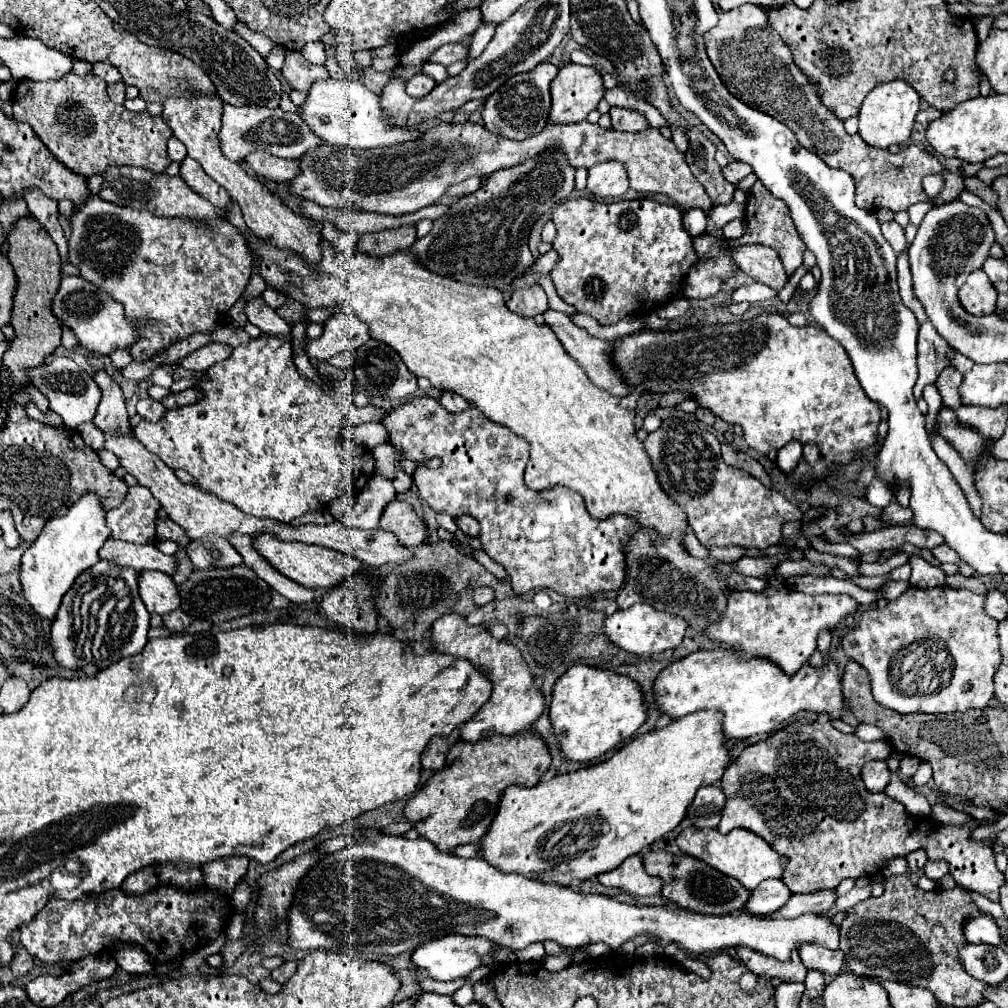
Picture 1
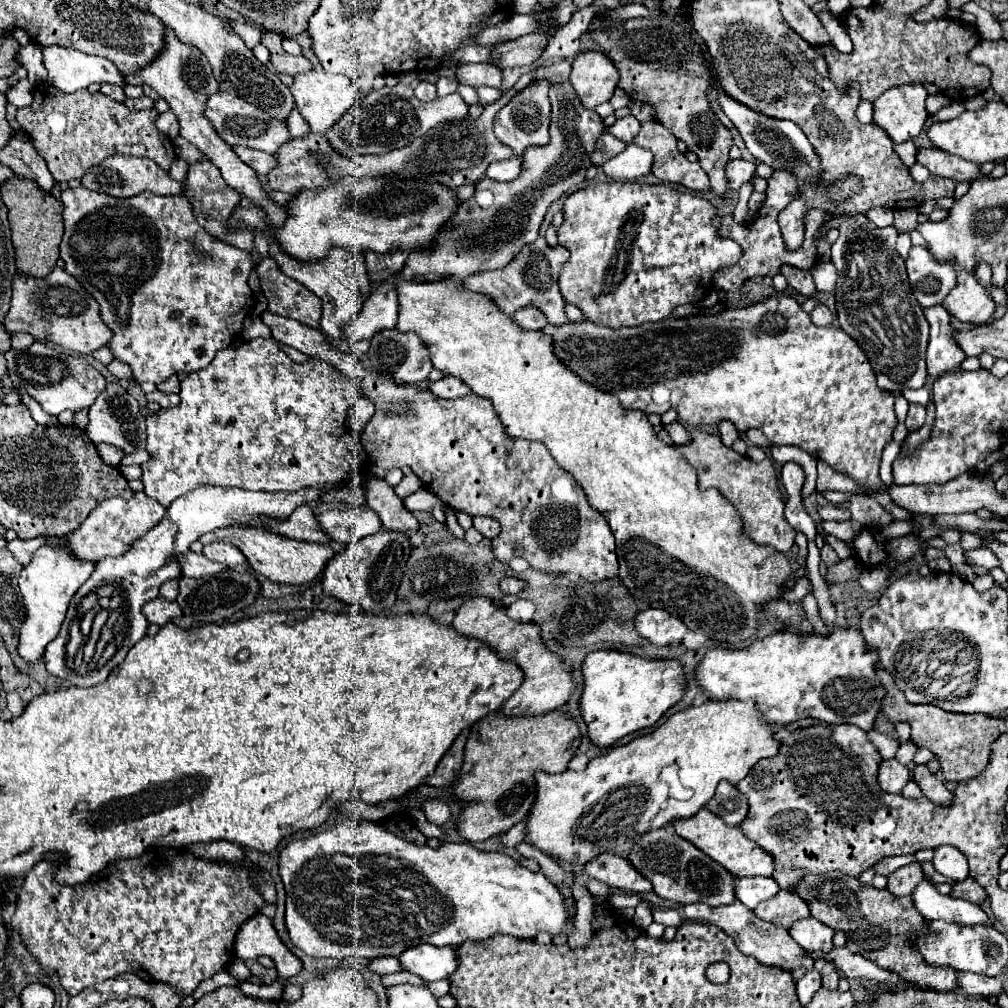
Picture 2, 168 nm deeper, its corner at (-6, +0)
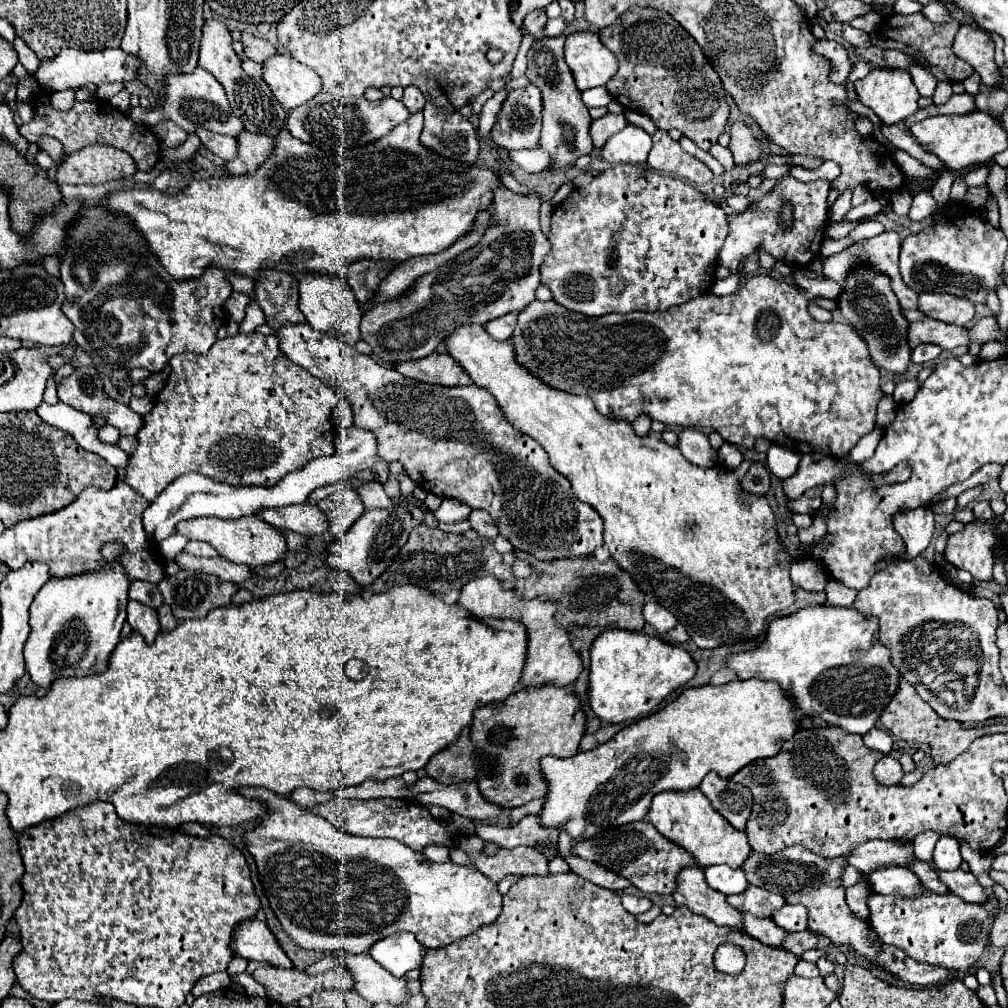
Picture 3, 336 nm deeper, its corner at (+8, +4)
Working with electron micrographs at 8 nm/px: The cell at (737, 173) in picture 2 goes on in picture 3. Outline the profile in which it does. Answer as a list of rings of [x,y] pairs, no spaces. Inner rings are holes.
[[[713,144],[713,148],[709,148],[709,152],[713,154],[713,158],[717,158],[725,166],[725,170],[733,168],[733,156],[731,156],[729,148],[725,148],[721,144]]]

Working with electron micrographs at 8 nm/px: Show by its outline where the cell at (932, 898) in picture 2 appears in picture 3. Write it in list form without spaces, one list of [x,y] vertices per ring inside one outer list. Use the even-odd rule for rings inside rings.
[[[893,864],[889,868],[875,868],[873,872],[863,874],[863,878],[867,880],[867,886],[873,892],[887,896],[911,896],[921,888],[919,878],[911,870],[897,868]]]

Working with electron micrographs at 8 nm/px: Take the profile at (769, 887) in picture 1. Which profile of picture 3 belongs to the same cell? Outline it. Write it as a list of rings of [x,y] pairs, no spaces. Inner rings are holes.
[[[707,866],[705,882],[721,894],[741,894],[749,886],[745,872],[741,868],[733,870],[729,866]]]

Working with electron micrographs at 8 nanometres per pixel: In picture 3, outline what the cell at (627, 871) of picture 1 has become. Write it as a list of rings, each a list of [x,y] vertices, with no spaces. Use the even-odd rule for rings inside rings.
[[[565,856],[565,862],[569,864],[569,870],[575,872],[577,876],[601,886],[601,888],[607,888],[607,890],[623,890],[629,886],[629,880],[589,862],[589,860],[583,860],[583,858],[577,858],[577,856]]]

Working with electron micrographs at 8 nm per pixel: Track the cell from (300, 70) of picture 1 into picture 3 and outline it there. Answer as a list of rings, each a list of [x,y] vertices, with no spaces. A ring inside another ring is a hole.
[[[243,32],[241,44],[243,44],[245,56],[249,56],[249,60],[255,60],[255,62],[261,62],[261,60],[265,60],[265,58],[269,58],[269,56],[273,56],[277,52],[275,46],[269,40],[253,36],[249,32]]]

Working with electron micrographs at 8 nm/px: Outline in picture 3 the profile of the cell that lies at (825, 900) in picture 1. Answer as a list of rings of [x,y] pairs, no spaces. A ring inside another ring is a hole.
[[[749,886],[745,892],[741,892],[741,896],[727,896],[727,902],[733,908],[749,912],[753,916],[771,916],[777,908],[785,904],[783,896],[777,896],[757,886]]]

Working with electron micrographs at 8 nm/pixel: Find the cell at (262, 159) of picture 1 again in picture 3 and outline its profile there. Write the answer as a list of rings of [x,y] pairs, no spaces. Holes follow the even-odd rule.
[[[197,128],[195,134],[199,136],[201,144],[205,148],[209,148],[209,152],[213,152],[215,156],[223,158],[223,160],[233,160],[237,156],[237,142],[231,136],[223,136],[223,134],[215,134],[209,132],[205,128]]]

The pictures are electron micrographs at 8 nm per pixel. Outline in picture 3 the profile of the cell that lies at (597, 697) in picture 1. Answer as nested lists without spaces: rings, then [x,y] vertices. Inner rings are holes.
[[[623,628],[601,632],[591,646],[589,698],[595,716],[603,724],[619,724],[651,714],[673,690],[689,682],[697,672],[691,654],[661,638]]]

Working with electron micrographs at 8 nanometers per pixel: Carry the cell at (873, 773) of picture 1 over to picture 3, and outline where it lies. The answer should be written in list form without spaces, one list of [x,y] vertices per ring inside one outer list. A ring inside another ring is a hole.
[[[887,754],[887,756],[883,756],[883,758],[877,762],[873,774],[875,774],[875,778],[877,778],[881,784],[893,786],[893,784],[899,784],[899,782],[901,782],[903,768],[901,768],[901,764],[899,764],[895,758],[891,758],[891,756]]]

